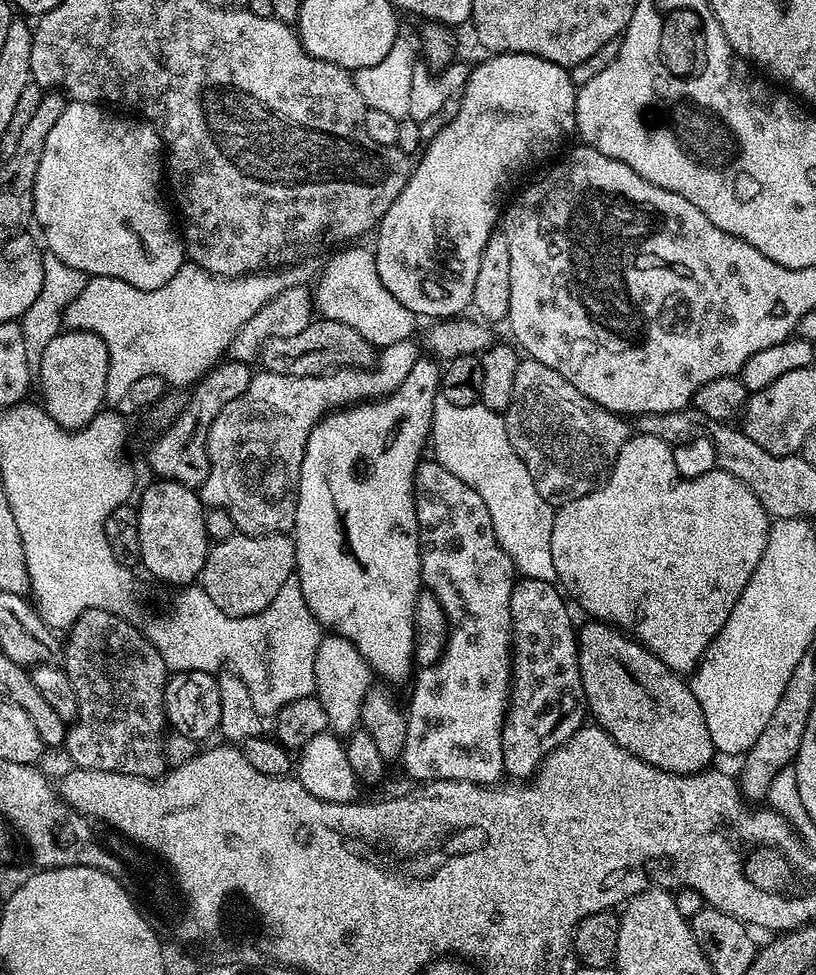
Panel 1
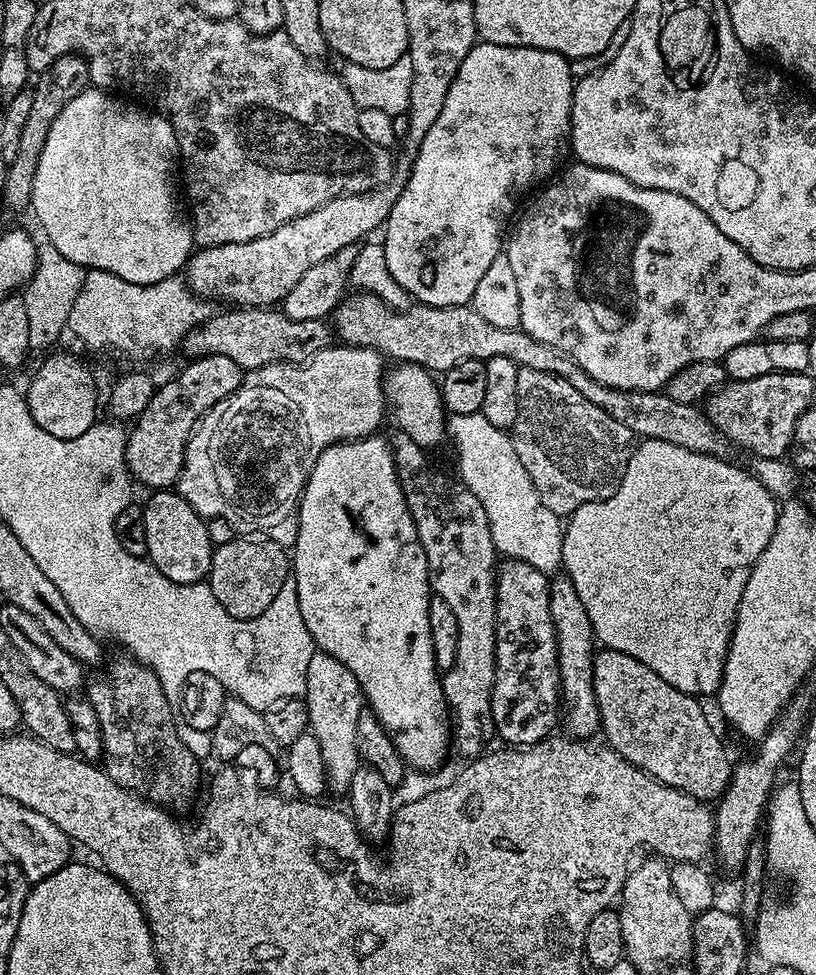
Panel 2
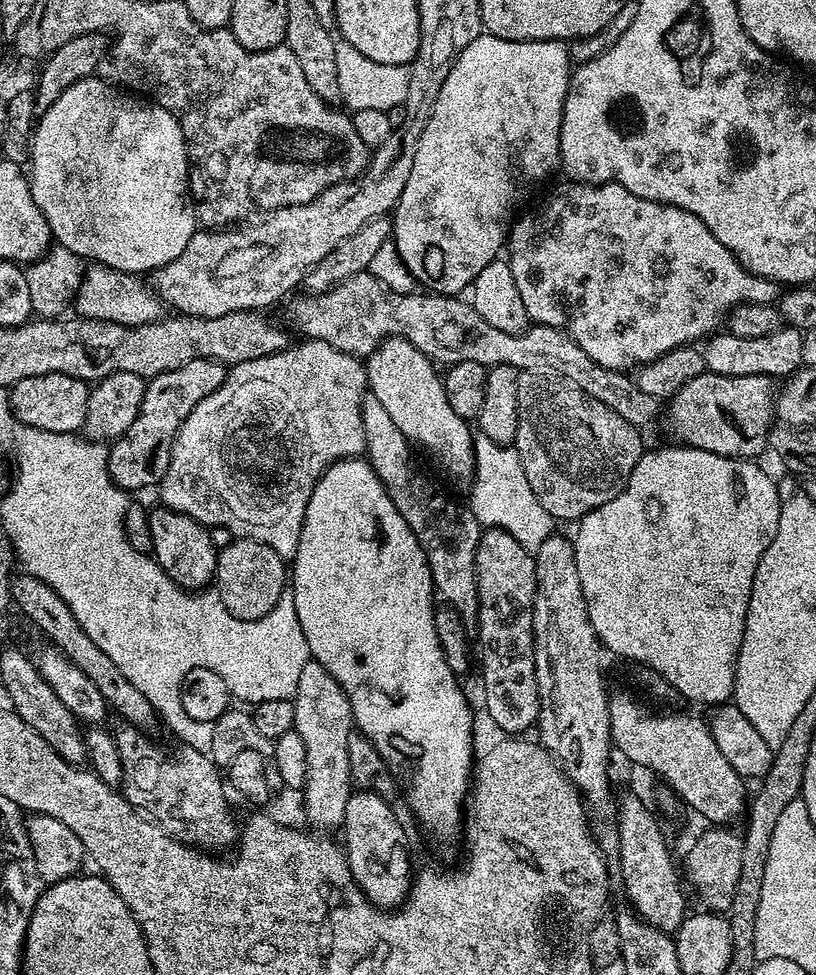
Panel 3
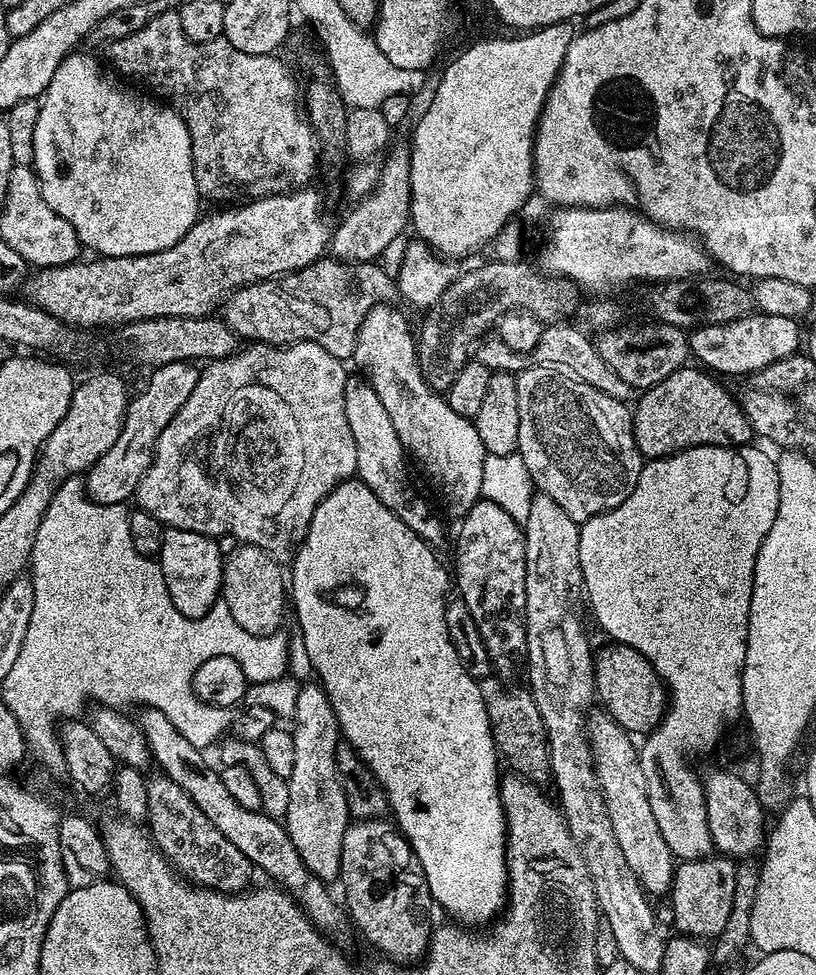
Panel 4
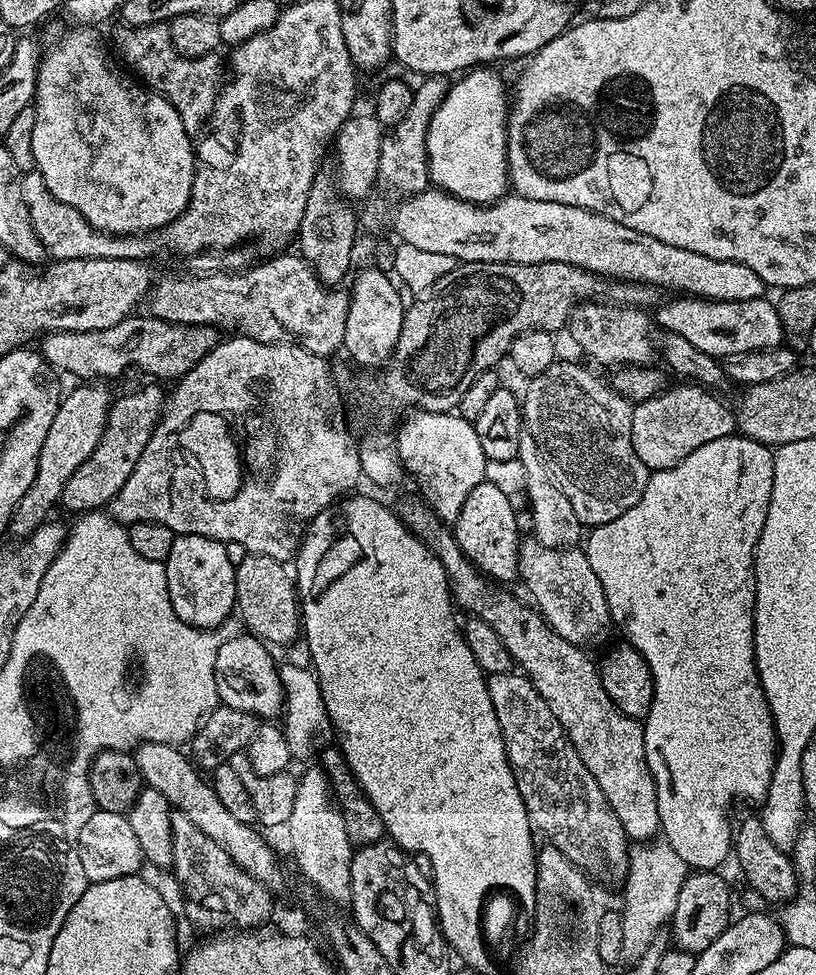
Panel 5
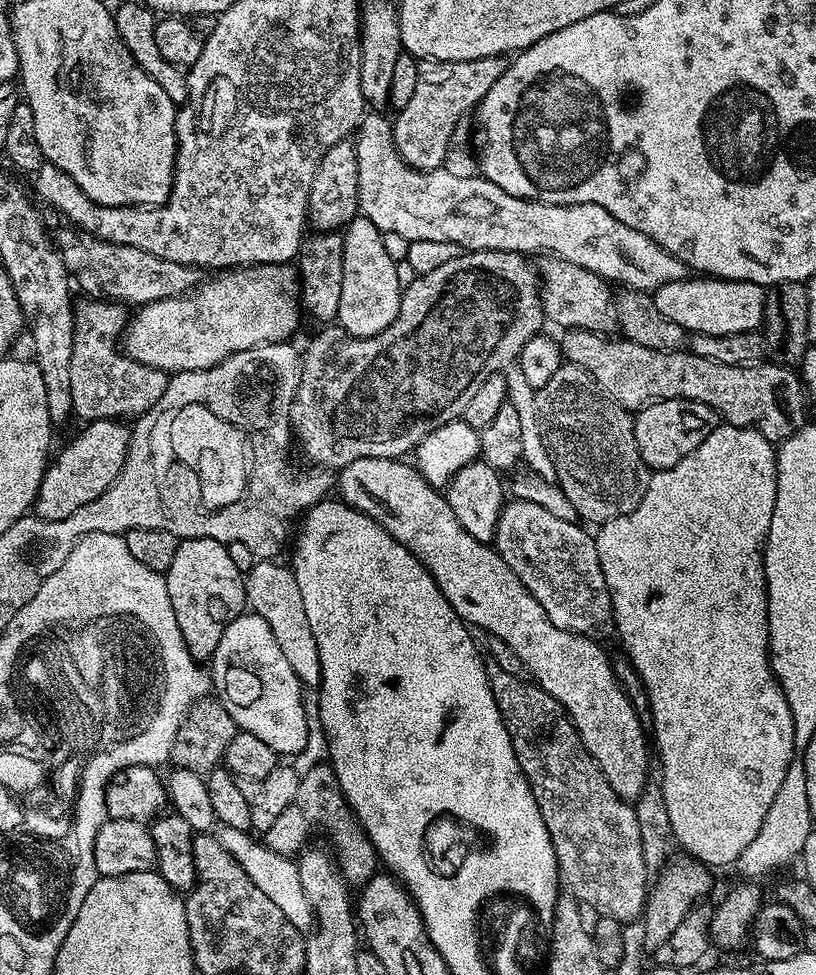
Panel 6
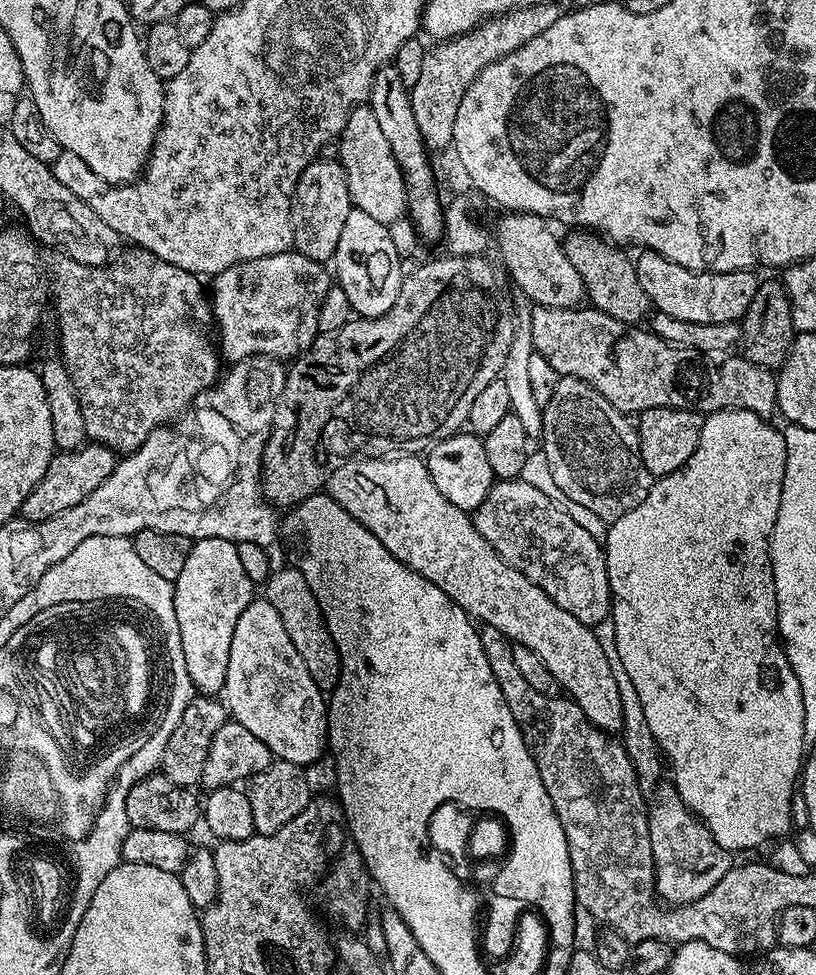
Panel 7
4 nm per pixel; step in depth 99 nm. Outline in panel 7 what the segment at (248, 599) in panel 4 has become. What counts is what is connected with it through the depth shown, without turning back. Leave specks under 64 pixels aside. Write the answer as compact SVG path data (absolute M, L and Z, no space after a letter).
M288 566L281 572L280 569L273 571L263 585L262 591L270 606L278 610L282 626L286 626L286 634L290 634L290 642L298 646L298 654L302 654L302 662L306 662L306 670L310 670L321 692L330 694L340 681L340 655L330 638L328 627L324 624L324 616L320 613L318 602L310 586L306 586L306 578L302 578L302 574L295 566Z

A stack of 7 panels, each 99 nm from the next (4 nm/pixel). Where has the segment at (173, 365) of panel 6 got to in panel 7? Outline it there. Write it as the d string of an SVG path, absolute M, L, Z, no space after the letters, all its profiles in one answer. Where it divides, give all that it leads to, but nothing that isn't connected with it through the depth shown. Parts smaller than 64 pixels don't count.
M289 250L282 254L270 254L266 258L243 260L241 264L230 266L211 277L210 316L214 324L216 320L216 332L220 335L218 348L223 359L235 362L248 356L269 356L281 362L291 362L301 356L318 335L318 310L330 287L330 272L324 268L327 267L321 261Z

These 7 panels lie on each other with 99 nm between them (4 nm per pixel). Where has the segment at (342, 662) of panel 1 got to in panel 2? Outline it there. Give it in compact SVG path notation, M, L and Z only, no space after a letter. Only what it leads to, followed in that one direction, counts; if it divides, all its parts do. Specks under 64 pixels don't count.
M319 650L313 651L310 667L306 670L306 686L302 699L308 705L308 727L318 740L318 750L322 750L324 779L329 793L347 793L354 770L362 767L360 751L356 745L358 718L365 711L366 701L360 683L338 658Z

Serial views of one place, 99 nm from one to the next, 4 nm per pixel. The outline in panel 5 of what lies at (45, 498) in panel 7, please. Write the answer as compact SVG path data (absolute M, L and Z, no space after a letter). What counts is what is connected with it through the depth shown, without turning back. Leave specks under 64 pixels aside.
M148 382L144 392L128 392L109 403L106 426L96 449L82 462L82 466L78 466L78 470L74 470L74 474L70 474L66 486L62 486L59 503L61 509L65 508L68 512L76 512L75 514L107 509L108 503L120 493L122 486L126 486L126 478L134 474L134 466L138 466L138 458L142 458L142 450L146 450L146 442L150 442L152 431L156 429L160 413L164 410L166 392L159 387L163 388L159 383Z

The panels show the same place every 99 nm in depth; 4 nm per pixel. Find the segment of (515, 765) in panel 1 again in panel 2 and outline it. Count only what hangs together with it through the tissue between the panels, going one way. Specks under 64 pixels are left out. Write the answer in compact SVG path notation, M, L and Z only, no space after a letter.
M505 559L496 570L496 665L490 724L508 746L547 740L553 735L552 727L558 724L560 675L556 669L556 631L550 618L549 583L545 573L521 560Z

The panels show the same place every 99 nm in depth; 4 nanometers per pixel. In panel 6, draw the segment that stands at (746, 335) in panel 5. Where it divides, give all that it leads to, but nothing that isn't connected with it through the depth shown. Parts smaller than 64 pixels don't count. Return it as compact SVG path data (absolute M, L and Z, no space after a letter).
M689 278L678 282L666 282L651 293L654 306L670 322L678 322L685 333L691 334L742 334L755 332L764 323L765 289L745 280L721 280L719 278Z

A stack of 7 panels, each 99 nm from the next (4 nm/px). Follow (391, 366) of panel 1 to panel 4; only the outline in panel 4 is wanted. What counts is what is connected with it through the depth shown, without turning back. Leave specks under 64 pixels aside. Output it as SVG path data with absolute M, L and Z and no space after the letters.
M256 342L244 347L226 358L211 361L201 371L198 386L194 386L190 398L186 398L186 406L182 406L182 410L174 414L170 426L162 430L152 455L152 462L148 465L142 482L138 482L136 487L134 504L139 511L154 514L154 518L158 518L158 522L165 528L194 530L198 534L213 538L233 536L238 538L241 544L253 544L266 550L278 562L288 562L295 557L296 551L303 544L317 506L337 488L341 480L350 480L356 476L358 450L354 446L354 434L350 434L350 425L346 422L344 397L350 372L349 369L344 369L347 368L345 361L334 358L334 354L326 354L326 350L314 342L283 346Z

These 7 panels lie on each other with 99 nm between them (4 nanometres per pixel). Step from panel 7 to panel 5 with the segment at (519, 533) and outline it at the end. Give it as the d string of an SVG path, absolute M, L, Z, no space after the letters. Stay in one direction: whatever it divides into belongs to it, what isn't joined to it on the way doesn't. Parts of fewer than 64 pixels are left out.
M528 538L520 546L521 581L530 592L533 605L544 620L560 636L583 648L602 643L614 630L609 602L598 579L590 566L587 551L576 546L563 550L547 548L534 538Z

